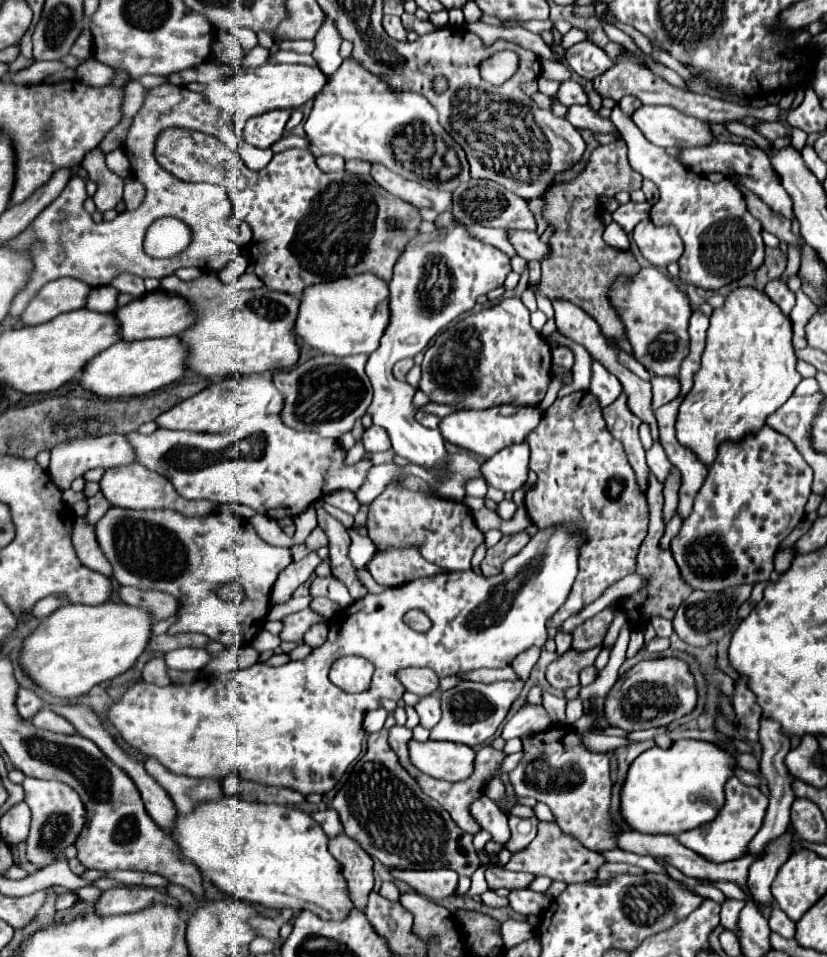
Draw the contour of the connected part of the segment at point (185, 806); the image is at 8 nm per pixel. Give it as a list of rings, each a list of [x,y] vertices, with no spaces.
[[[148,757],[144,765],[146,765],[146,771],[168,791],[178,813],[188,813],[200,801],[220,799],[224,795],[218,779],[206,779],[206,777],[196,779],[196,777],[176,775],[168,771],[164,765],[160,765],[154,757]]]

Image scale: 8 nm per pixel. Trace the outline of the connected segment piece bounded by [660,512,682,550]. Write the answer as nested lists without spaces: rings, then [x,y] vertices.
[[[676,512],[672,520],[666,525],[666,531],[661,538],[660,547],[662,547],[663,549],[670,549],[670,541],[679,533],[681,525],[681,517]]]

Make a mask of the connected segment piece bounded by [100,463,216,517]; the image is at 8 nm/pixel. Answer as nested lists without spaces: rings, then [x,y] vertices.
[[[128,463],[128,465],[106,469],[102,479],[100,479],[100,491],[110,501],[110,505],[126,507],[126,509],[162,509],[162,507],[172,507],[172,509],[184,513],[186,517],[200,517],[200,515],[210,513],[216,507],[214,501],[206,501],[206,499],[202,499],[202,501],[182,499],[174,491],[174,485],[166,477],[158,475],[156,471],[150,471],[150,469],[142,467],[140,463]]]

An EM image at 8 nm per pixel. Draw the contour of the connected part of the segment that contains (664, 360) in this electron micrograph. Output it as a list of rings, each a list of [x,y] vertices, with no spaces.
[[[644,267],[636,276],[628,278],[620,275],[614,279],[608,295],[624,325],[634,359],[640,361],[650,373],[660,377],[676,377],[690,347],[688,319],[692,315],[692,307],[688,295],[669,278],[658,267]]]

